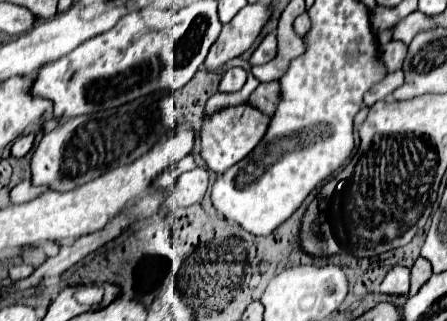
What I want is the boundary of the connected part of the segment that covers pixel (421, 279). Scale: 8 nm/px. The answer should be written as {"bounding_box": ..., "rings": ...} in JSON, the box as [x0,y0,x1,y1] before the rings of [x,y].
{"bounding_box":[409,258,431,296],"rings":[[[417,258],[413,268],[411,268],[411,288],[409,288],[409,294],[413,296],[415,292],[419,292],[419,288],[431,278],[431,264],[427,258]]]}

